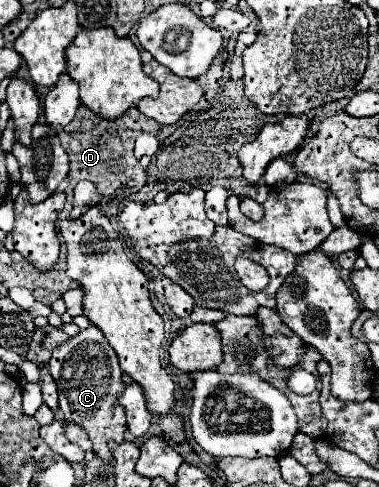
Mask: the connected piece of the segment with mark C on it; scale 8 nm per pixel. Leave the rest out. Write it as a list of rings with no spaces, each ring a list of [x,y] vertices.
[[[94,325],[80,331],[76,337],[68,339],[64,345],[54,349],[50,359],[50,375],[54,377],[60,393],[60,409],[64,419],[86,429],[92,451],[106,463],[114,465],[114,457],[108,449],[108,441],[122,443],[126,431],[126,415],[118,405],[118,395],[124,389],[122,371],[114,349],[110,349],[106,337],[98,333]]]

